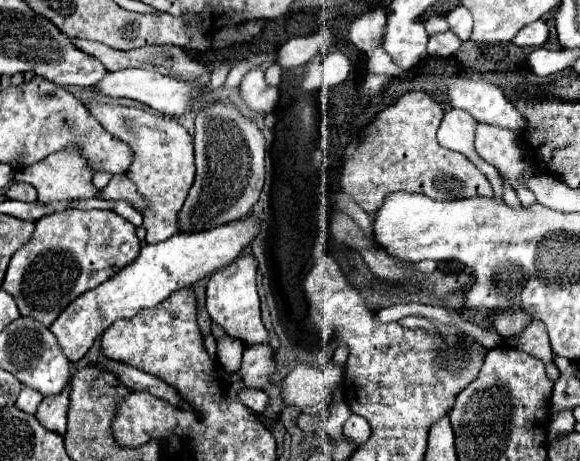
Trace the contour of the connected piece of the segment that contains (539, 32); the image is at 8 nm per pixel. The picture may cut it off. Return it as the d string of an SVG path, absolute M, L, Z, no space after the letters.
M543 20L531 22L525 28L521 28L521 32L517 32L517 36L513 38L513 44L517 46L543 46L547 40L547 24Z

